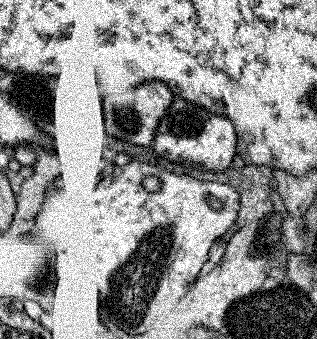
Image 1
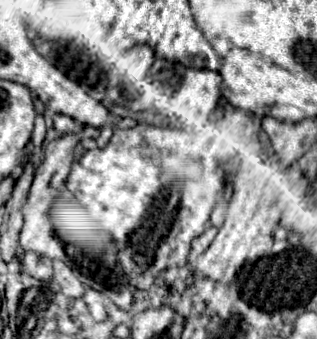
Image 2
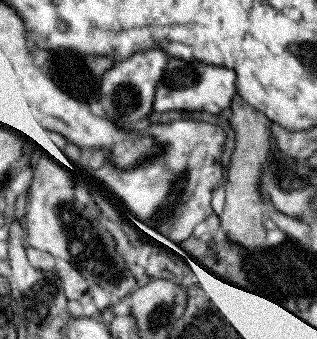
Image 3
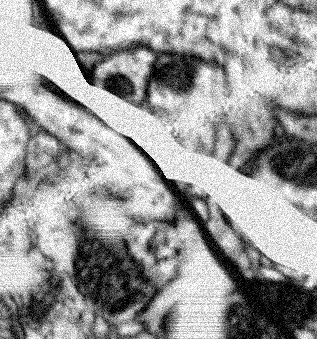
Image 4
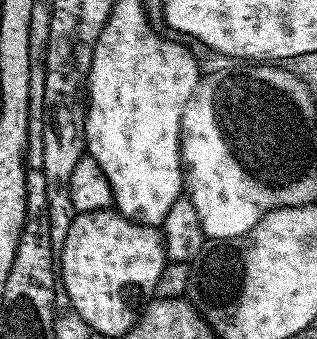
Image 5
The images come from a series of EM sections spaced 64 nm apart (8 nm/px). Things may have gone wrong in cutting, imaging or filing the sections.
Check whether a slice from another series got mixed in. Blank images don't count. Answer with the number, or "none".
5

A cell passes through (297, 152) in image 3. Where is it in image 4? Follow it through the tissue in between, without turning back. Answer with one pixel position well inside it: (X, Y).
(311, 130)

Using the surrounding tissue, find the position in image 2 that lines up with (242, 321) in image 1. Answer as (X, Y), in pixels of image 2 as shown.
(249, 284)

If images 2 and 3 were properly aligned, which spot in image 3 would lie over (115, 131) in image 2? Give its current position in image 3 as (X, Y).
(108, 144)

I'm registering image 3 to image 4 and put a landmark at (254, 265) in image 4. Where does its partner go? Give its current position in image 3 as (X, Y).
(265, 231)

